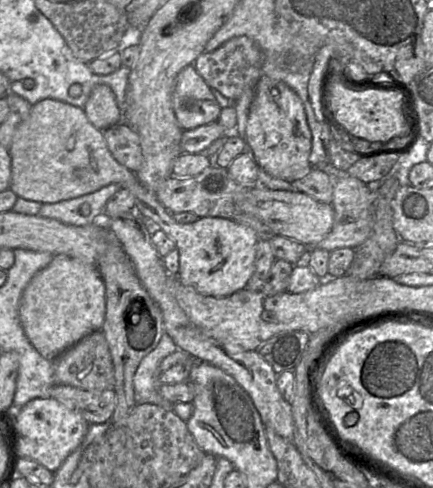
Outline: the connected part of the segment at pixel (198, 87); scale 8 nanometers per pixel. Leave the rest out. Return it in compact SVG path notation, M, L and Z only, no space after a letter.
M193 65L186 66L177 75L172 107L183 130L217 121L222 110L212 89Z

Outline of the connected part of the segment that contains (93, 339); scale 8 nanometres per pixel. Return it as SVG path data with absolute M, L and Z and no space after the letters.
M102 330L85 336L64 351L54 361L55 375L59 383L83 390L114 389L114 368L107 340Z

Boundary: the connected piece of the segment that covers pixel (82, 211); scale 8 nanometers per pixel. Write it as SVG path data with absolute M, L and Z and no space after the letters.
M112 183L77 198L57 203L43 203L38 215L74 226L97 223L103 218L108 200L120 189L119 184Z

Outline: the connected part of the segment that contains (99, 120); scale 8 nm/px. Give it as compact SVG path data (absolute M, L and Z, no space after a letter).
M106 84L92 88L83 109L88 120L102 131L123 121L123 112L117 105L115 94Z

